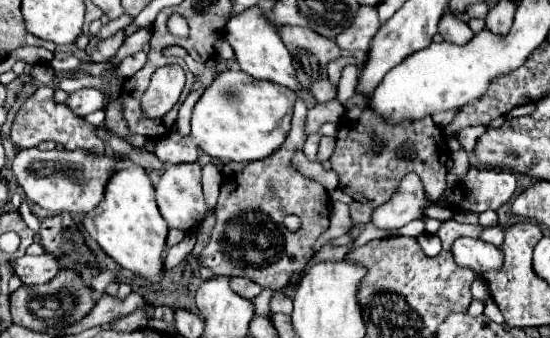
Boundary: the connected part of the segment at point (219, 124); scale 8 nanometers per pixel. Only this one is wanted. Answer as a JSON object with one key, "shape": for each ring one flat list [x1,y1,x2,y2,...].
{"shape":[[223,71,205,89,191,115,195,143,219,161,261,161,283,145,293,117,295,95,283,85,255,79,243,71]]}

